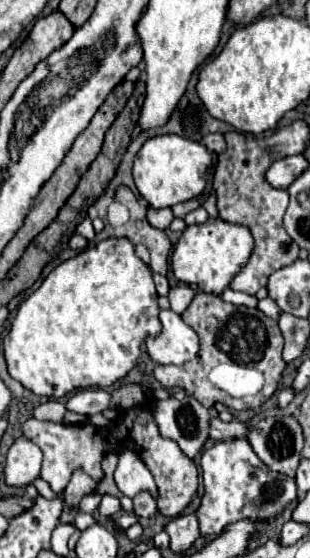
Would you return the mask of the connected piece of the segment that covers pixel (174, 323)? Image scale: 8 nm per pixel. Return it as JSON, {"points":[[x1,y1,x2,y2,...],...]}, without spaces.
{"points":[[167,309,159,313,159,319,163,323,163,331,155,339,147,339,149,357,161,365,183,365,195,359,199,351,199,337,181,319,181,315]]}

